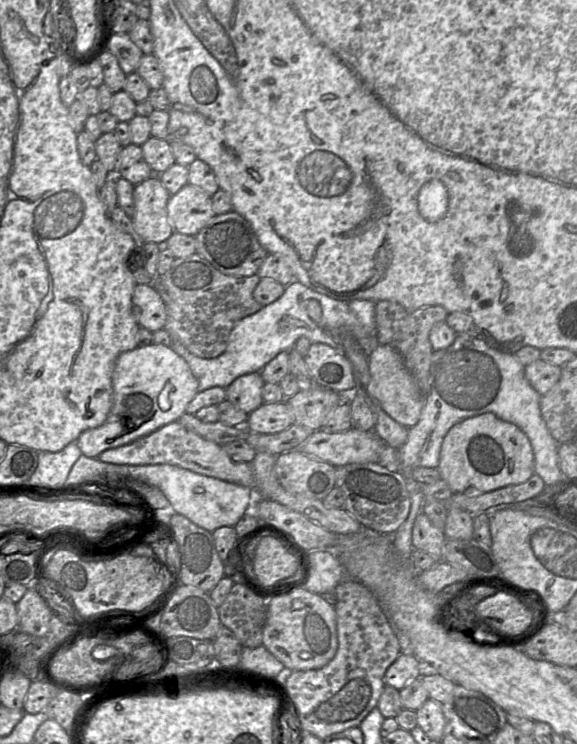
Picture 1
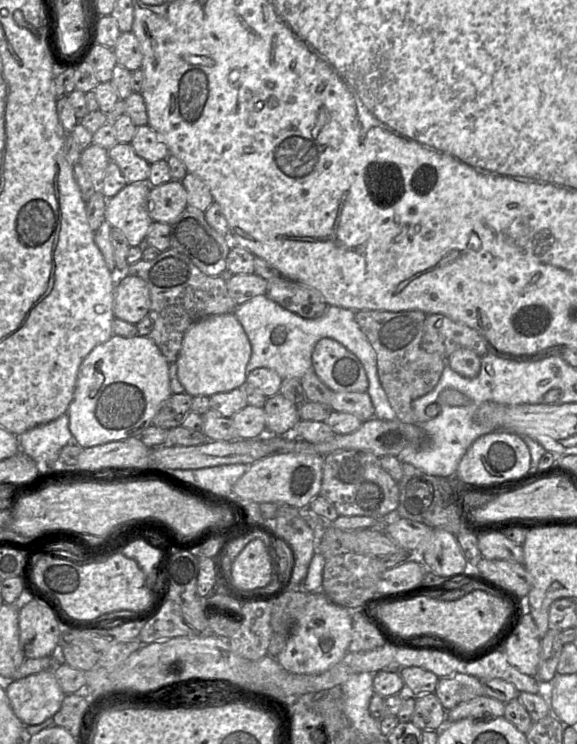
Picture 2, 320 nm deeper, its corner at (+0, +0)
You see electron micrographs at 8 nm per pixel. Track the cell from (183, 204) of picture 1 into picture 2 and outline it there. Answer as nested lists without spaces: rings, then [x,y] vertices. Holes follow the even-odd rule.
[[[180,181],[150,187],[146,210],[154,222],[172,224],[187,206],[187,192]]]

